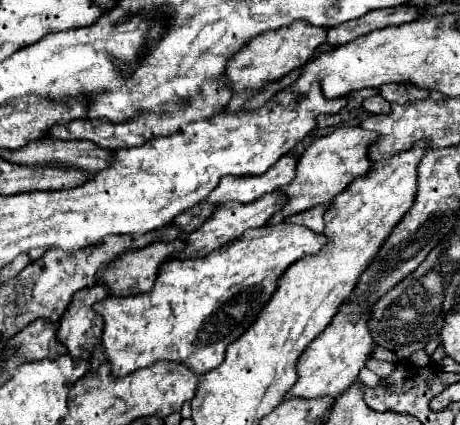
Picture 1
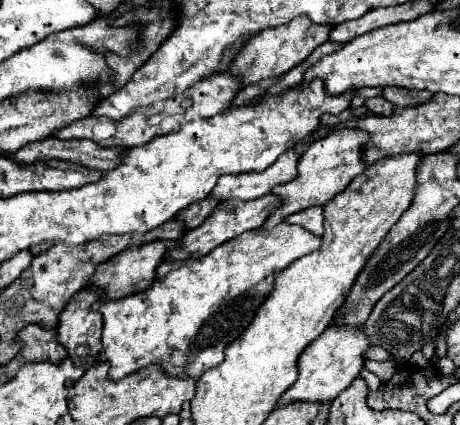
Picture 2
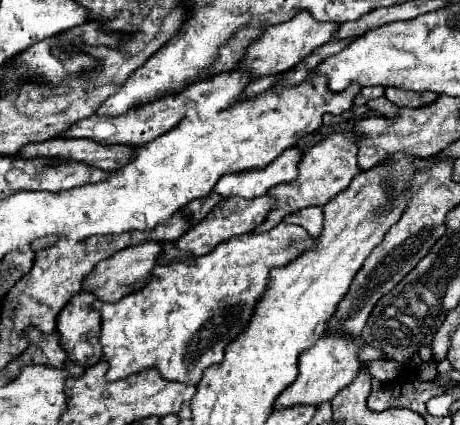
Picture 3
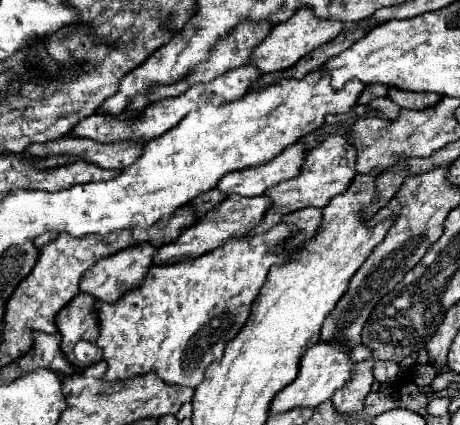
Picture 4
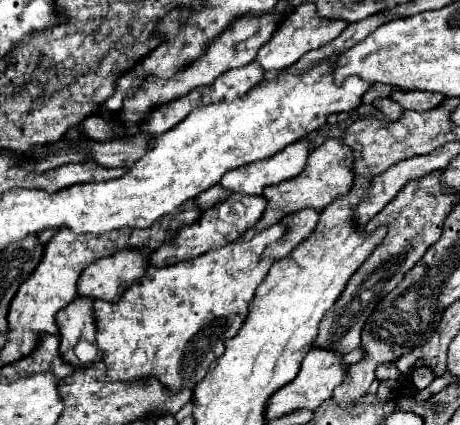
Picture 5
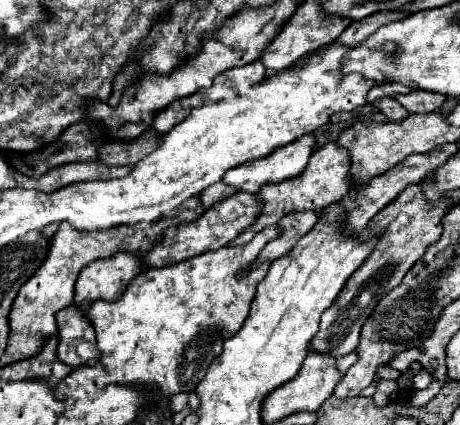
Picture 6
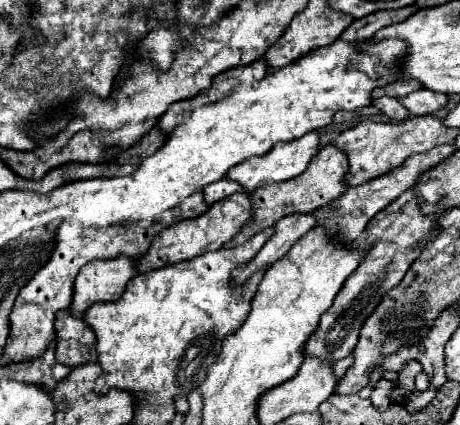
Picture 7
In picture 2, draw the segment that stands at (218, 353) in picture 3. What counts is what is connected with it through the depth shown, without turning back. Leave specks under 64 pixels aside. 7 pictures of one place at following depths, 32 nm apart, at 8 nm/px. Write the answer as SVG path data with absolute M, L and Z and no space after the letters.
M286 222L278 224L272 230L248 230L238 238L224 242L214 252L202 258L160 264L156 268L154 284L146 292L138 292L120 300L98 300L94 308L104 318L102 352L110 362L108 376L112 380L118 380L144 366L160 364L170 376L174 376L176 372L186 372L188 376L198 380L208 368L214 368L224 360L224 348L248 328L256 310L274 288L274 274L284 270L304 254L316 252L320 246L322 236L314 236L306 228Z

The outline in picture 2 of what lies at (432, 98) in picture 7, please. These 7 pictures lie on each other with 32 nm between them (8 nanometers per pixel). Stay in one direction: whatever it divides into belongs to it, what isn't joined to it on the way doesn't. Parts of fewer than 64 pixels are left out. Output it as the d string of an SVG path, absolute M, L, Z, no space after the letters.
M388 86L382 88L382 96L396 104L396 106L412 106L412 104L420 104L430 100L430 92L416 92L416 90L408 90L408 88L396 88L396 86Z

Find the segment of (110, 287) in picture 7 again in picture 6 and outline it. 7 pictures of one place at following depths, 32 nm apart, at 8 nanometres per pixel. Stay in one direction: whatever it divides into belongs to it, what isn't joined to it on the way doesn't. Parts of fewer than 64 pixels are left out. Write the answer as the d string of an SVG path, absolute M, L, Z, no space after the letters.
M120 252L108 260L94 260L80 272L76 280L74 302L116 302L128 284L142 274L142 270L142 258L132 256L132 252Z

